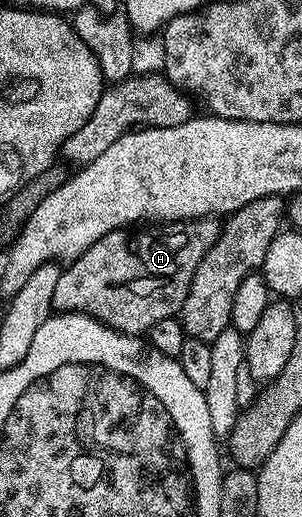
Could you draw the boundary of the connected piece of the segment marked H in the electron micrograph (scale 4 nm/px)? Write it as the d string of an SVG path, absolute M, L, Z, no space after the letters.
M209 217L166 223L159 229L121 229L94 241L90 249L61 270L53 308L60 313L89 315L124 335L137 337L158 325L158 321L179 316L190 281L194 281L202 257L219 237L221 224Z

